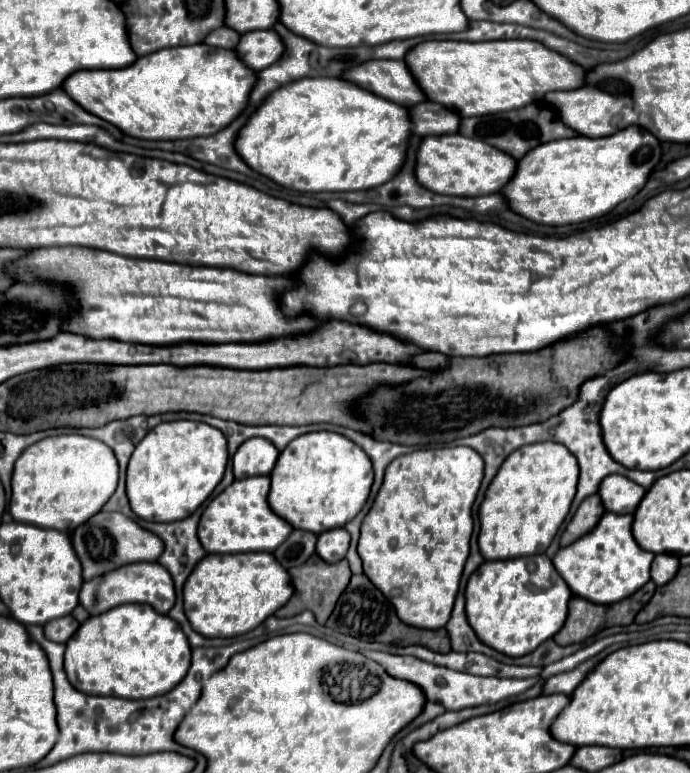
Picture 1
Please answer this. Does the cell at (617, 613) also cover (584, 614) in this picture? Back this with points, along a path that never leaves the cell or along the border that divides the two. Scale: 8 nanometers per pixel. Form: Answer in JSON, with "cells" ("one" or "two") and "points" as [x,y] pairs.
{"cells":"one","points":[[601,618]]}

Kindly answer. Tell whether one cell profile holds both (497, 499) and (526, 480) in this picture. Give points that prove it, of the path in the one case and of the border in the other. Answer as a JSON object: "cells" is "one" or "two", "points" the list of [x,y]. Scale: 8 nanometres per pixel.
{"cells":"one","points":[[504,495]]}

